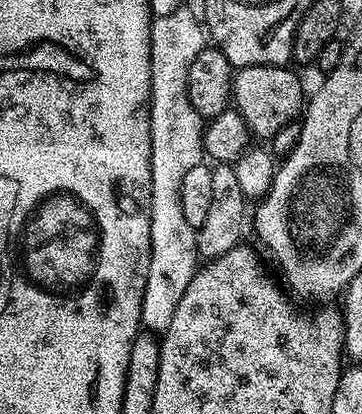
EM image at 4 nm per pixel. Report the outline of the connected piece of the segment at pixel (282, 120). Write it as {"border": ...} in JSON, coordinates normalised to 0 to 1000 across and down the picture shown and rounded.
{"border":[[[702,157],[660,164],[641,186],[641,234],[646,266],[680,292],[688,319],[707,326],[710,338],[740,341],[768,312],[796,297],[820,295],[845,258],[845,227],[829,191],[804,171],[804,159],[749,162],[746,157]]]}

